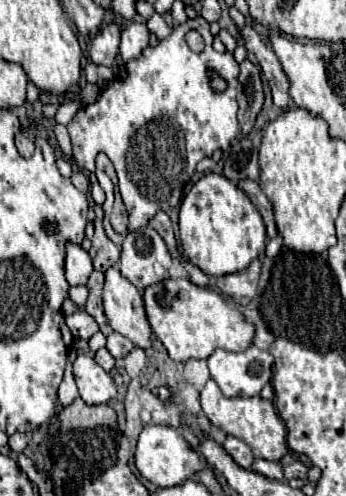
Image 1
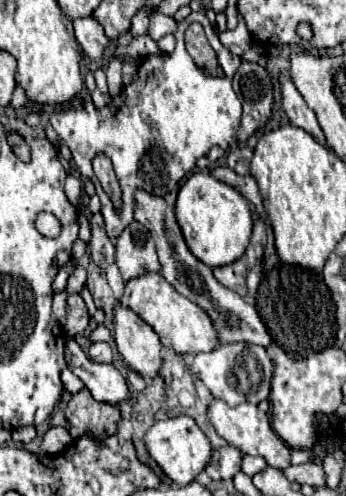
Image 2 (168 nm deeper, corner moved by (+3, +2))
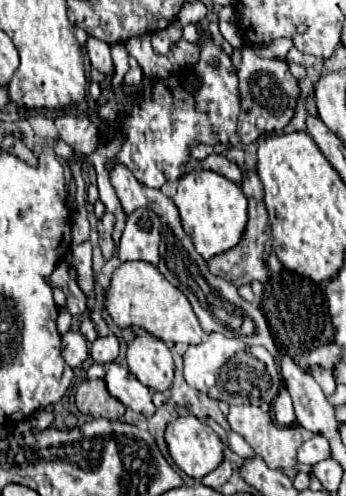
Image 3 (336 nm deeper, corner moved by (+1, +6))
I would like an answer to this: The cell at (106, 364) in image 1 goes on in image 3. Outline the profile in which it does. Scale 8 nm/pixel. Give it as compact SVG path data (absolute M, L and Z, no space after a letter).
M110 333L108 337L100 337L100 339L92 341L90 357L96 363L102 363L102 365L112 363L118 357L118 339L116 339L116 335Z

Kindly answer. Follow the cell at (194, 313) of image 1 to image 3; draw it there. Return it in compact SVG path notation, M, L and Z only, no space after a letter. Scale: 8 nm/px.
M126 261L114 269L110 285L104 293L104 307L118 327L140 327L146 333L172 343L196 345L204 339L204 331L190 307L190 301L162 273L146 261Z

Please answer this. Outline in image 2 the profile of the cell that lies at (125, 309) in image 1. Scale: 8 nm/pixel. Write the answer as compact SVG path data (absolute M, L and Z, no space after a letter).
M122 305L116 307L114 327L114 339L124 363L138 371L144 379L154 379L162 363L162 343L156 331L132 309Z

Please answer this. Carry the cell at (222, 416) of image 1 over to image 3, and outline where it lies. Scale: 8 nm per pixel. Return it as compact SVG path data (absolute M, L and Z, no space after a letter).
M254 405L230 407L228 423L230 423L230 429L236 431L236 433L240 433L246 439L246 443L254 449L254 453L258 457L262 457L270 469L292 469L298 463L296 461L296 451L300 449L300 445L304 441L308 441L314 435L314 433L302 429L300 425L292 425L292 427L276 425L272 421L270 413L262 411L260 407L254 407Z

